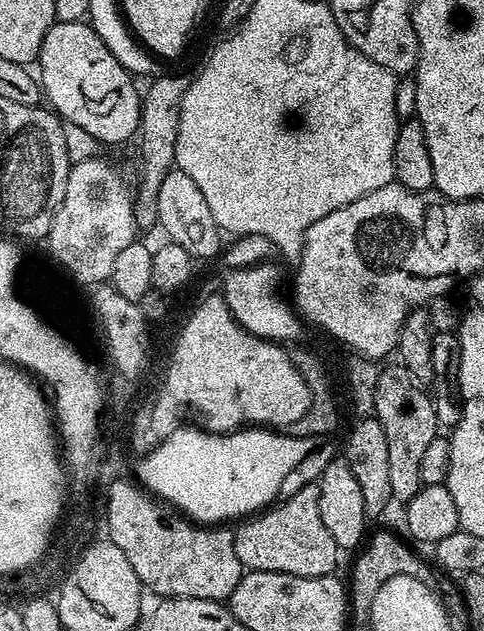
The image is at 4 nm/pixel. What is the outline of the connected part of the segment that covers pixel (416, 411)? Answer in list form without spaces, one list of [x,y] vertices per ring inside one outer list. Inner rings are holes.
[[[393,362],[390,368],[382,367],[378,374],[374,413],[376,420],[383,426],[383,435],[387,438],[391,494],[397,502],[408,502],[422,488],[419,470],[423,454],[431,443],[431,438],[439,435],[432,395],[421,388],[424,387],[415,382],[407,369],[397,362]]]

